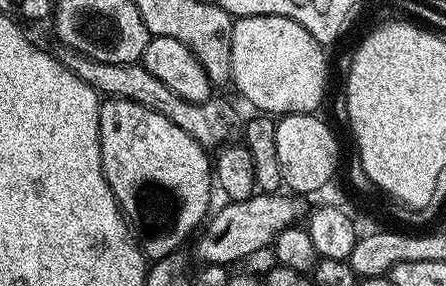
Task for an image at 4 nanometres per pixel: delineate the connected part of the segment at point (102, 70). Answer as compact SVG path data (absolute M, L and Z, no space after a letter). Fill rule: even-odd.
M61 48L58 53L60 60L68 70L78 79L82 79L97 93L105 98L121 97L127 101L138 103L150 111L158 111L158 115L166 115L170 123L182 127L190 139L194 139L205 149L218 149L225 146L231 139L237 138L243 130L243 116L240 117L237 109L226 99L213 96L202 103L194 103L182 99L180 95L174 95L170 87L154 79L150 71L142 63L102 63L90 59L81 53L75 53L72 49ZM236 136L236 137L234 137Z

